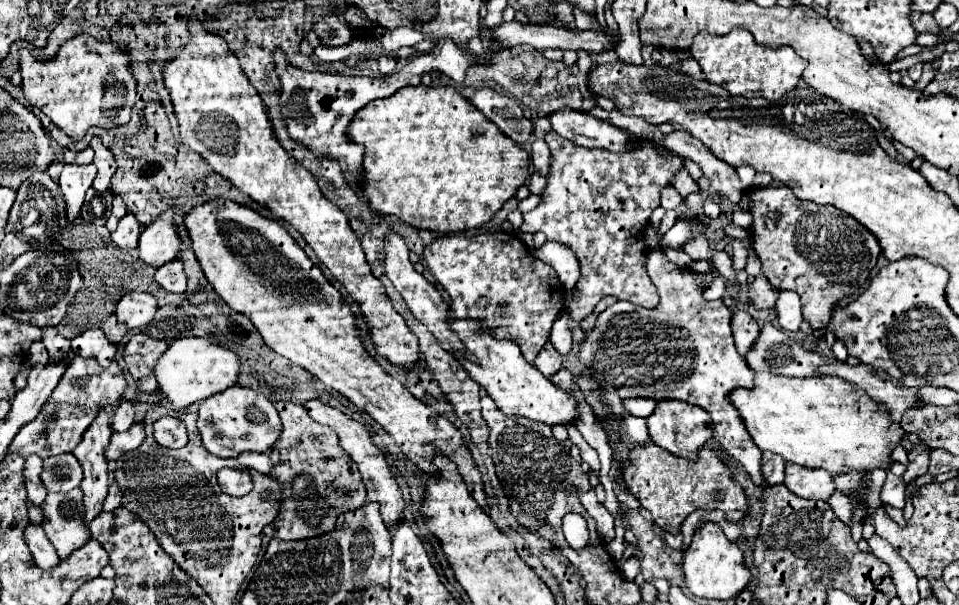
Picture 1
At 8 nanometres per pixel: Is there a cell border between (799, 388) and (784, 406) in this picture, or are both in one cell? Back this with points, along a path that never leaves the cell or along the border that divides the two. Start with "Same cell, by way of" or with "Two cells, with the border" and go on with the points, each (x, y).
Same cell, by way of (792, 399)

